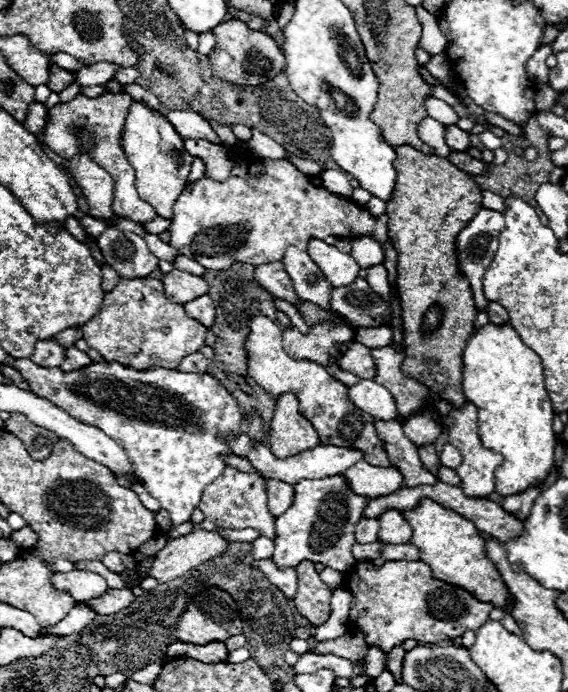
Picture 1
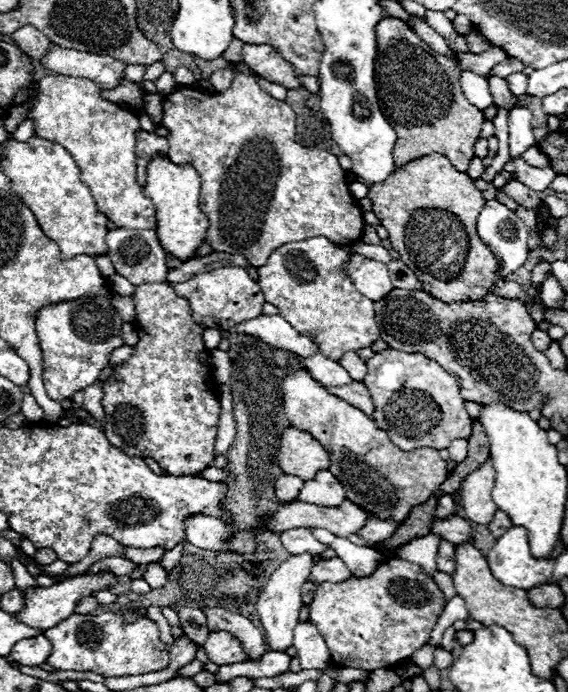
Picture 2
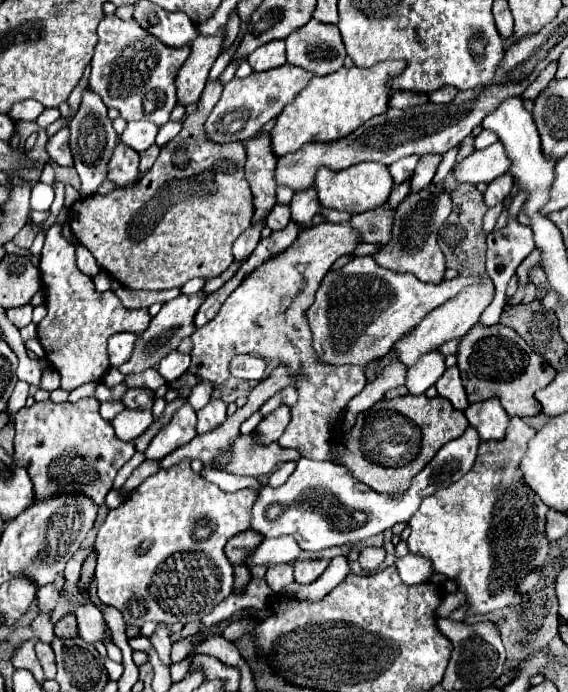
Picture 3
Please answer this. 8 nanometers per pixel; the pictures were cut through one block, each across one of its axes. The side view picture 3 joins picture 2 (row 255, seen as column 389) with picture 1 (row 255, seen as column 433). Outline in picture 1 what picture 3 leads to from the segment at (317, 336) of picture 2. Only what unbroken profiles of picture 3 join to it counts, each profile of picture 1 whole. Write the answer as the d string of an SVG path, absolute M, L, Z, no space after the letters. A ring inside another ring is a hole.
M288 246L282 258L282 264L292 280L294 292L300 302L320 304L320 308L324 310L330 308L332 316L338 316L330 306L330 294L334 286L324 278L322 270L316 266L316 262L310 258L308 252L298 250L296 246Z

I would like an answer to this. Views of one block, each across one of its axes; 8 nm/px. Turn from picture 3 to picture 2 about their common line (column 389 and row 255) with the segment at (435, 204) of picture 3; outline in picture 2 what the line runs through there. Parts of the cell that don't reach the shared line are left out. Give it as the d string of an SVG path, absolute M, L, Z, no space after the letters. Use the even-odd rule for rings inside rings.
M238 64L234 68L232 86L224 92L210 94L192 88L176 88L162 100L164 120L162 124L168 128L168 142L162 136L140 130L136 144L136 164L138 164L138 184L146 184L146 168L148 162L156 156L168 158L170 144L170 160L174 164L190 164L200 180L200 210L206 212L210 222L206 242L212 244L216 252L242 254L252 266L264 266L268 256L286 242L296 242L312 236L324 236L336 244L350 244L362 236L364 218L362 208L350 196L346 174L338 164L338 158L320 148L304 148L294 142L296 134L296 114L294 110L282 102L272 98L266 90L260 88L256 74L240 72Z

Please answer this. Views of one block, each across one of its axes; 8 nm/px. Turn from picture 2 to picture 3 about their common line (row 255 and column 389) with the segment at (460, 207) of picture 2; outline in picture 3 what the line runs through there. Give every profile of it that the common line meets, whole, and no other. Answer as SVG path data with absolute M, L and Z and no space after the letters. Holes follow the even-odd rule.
M406 394L406 396L396 396L392 400L378 400L370 410L360 412L356 416L356 424L350 430L342 430L342 424L338 422L332 430L330 436L330 452L332 452L332 460L336 464L342 464L344 468L348 468L348 472L364 482L366 486L378 490L378 492L402 492L404 488L408 488L410 480L434 458L434 454L450 440L458 438L464 430L468 428L468 420L464 416L464 412L452 408L452 404L448 400L444 400L442 396L436 398L428 398L426 394L414 396L414 394ZM414 424L420 428L422 438L414 438Z

